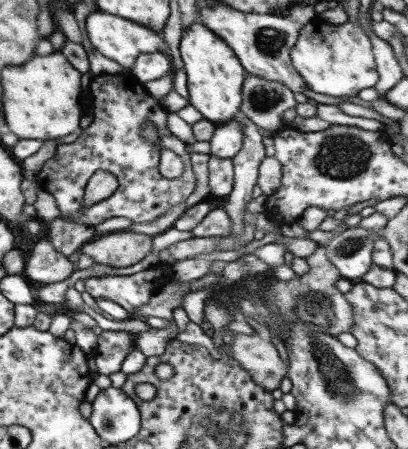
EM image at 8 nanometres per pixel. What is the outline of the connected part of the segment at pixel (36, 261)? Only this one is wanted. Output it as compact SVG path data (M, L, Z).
M47 236L35 244L23 275L35 282L50 284L63 282L76 269L76 264L60 253Z

